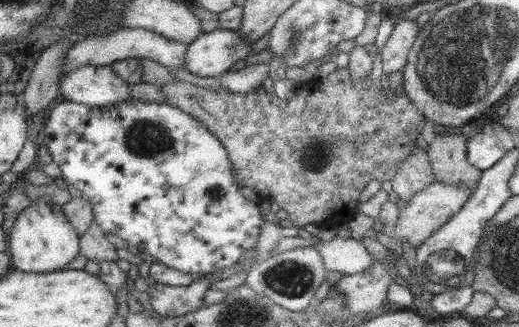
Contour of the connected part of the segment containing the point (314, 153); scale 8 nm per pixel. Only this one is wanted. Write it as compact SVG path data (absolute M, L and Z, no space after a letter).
M348 68L336 69L331 75L337 83L327 83L323 93L317 91L309 97L309 93L299 92L287 100L267 93L263 86L245 94L200 87L179 78L159 86L169 105L196 117L225 146L241 188L253 187L259 200L277 202L289 213L293 226L303 228L312 223L335 228L353 219L358 212L357 198L371 179L393 181L402 162L413 154L415 141L423 135L427 119L419 113L403 87L386 92L372 80L371 73L361 83L353 81Z

